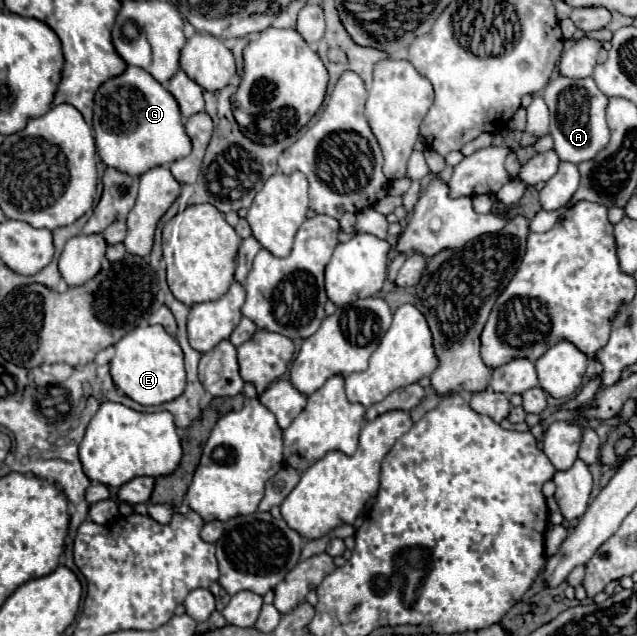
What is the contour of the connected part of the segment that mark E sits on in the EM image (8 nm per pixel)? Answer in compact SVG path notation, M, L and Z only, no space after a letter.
M162 325L136 327L124 335L116 345L116 355L110 361L110 375L118 389L122 389L132 401L140 405L162 405L182 395L186 387L184 355L178 341L164 331Z

